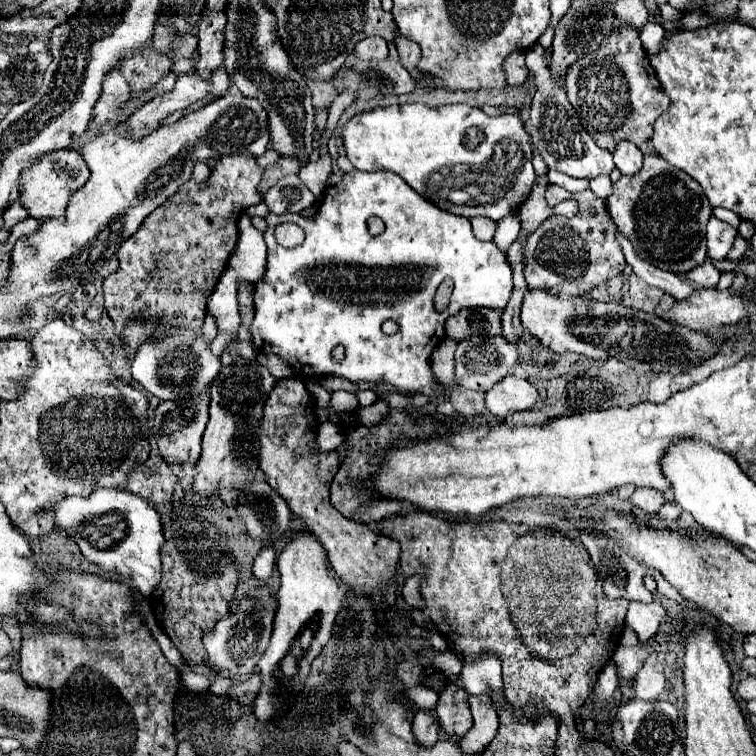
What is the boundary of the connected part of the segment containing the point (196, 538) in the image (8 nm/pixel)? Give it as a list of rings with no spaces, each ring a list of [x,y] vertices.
[[[175,516],[171,532],[165,532],[165,536],[175,548],[161,550],[163,578],[149,596],[149,602],[159,628],[171,638],[181,656],[191,664],[201,664],[205,662],[201,636],[213,626],[213,622],[229,614],[229,602],[233,600],[239,580],[237,564],[215,548],[219,532],[209,522],[199,522],[193,516]]]

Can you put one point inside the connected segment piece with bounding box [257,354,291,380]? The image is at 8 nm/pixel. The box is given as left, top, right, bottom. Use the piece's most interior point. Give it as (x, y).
(279, 369)

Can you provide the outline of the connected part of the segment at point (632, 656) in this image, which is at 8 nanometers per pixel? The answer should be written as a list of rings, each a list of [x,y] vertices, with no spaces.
[[[637,644],[637,646],[619,646],[617,652],[613,654],[617,672],[625,680],[633,680],[633,676],[643,668],[645,658],[647,658],[647,646]]]

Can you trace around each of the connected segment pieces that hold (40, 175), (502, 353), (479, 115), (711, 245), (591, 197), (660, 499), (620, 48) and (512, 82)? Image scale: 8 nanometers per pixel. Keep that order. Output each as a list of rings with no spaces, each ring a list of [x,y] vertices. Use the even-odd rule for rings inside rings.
[[[55,150],[53,154],[45,154],[45,158],[37,158],[29,170],[21,172],[21,198],[19,202],[29,210],[29,216],[39,220],[45,218],[63,218],[67,202],[71,194],[85,184],[89,178],[89,168],[79,152],[75,150]]]
[[[501,336],[463,340],[455,350],[455,382],[471,390],[489,390],[493,382],[505,378],[515,368],[517,362],[519,362],[517,348],[507,340],[503,340]]]
[[[393,104],[375,108],[369,112],[355,114],[343,126],[343,148],[349,162],[363,172],[389,170],[399,174],[417,194],[421,194],[431,204],[459,216],[487,216],[491,220],[501,220],[525,198],[535,182],[535,170],[531,166],[531,144],[523,128],[523,122],[515,114],[505,114],[491,118],[481,108],[467,104],[447,104],[439,108],[429,108],[427,104]]]
[[[715,216],[709,218],[707,224],[707,248],[709,256],[715,260],[725,260],[729,250],[733,248],[733,242],[737,238],[737,228],[733,228],[727,222],[717,220]]]
[[[549,184],[547,204],[551,208],[567,198],[579,202],[579,214],[575,218],[553,214],[533,234],[529,234],[529,242],[525,242],[523,276],[529,288],[541,288],[549,294],[581,296],[597,284],[621,274],[625,268],[625,258],[615,240],[615,224],[607,212],[605,200],[597,198],[591,190],[571,194],[561,186]],[[589,208],[595,208],[597,214],[589,214]]]
[[[637,488],[631,496],[631,502],[645,512],[657,512],[667,502],[667,498],[663,492],[657,492],[653,488]]]
[[[621,26],[621,28],[613,30],[613,34],[605,40],[605,44],[601,44],[601,48],[597,52],[585,54],[585,58],[577,60],[567,70],[565,92],[567,92],[569,102],[573,104],[573,108],[579,114],[581,126],[585,126],[585,130],[597,142],[597,146],[601,146],[609,152],[613,152],[621,140],[629,140],[635,146],[641,146],[643,142],[647,142],[653,134],[655,120],[669,108],[669,98],[665,96],[659,80],[655,78],[655,70],[645,60],[647,60],[647,54],[639,40],[639,30],[631,28],[631,26]]]
[[[515,52],[505,60],[505,72],[507,72],[507,82],[509,86],[521,86],[525,84],[529,70],[525,66],[525,56],[523,52]]]

